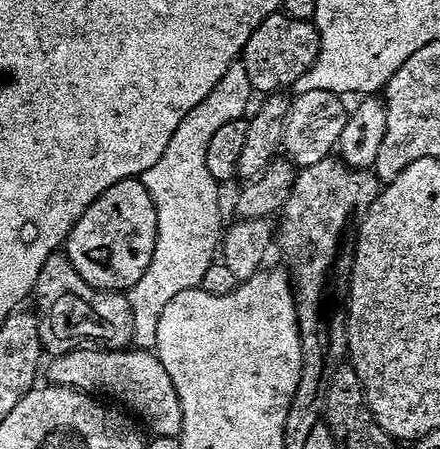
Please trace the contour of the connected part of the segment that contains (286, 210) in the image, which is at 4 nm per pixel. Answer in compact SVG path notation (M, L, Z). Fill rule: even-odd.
M326 156L313 165L297 170L288 201L280 212L280 223L278 227L276 225L274 245L285 263L283 266L294 288L302 359L318 355L318 359L322 359L322 367L318 367L318 371L322 371L327 380L332 370L332 353L336 347L330 342L330 327L322 316L326 281L338 255L340 237L350 215L358 207L363 208L374 201L379 190L380 180L371 170L349 167L337 156Z

